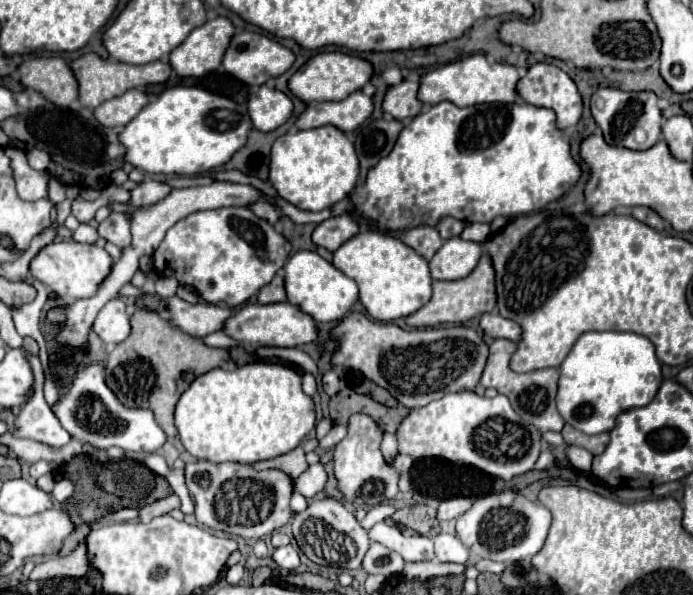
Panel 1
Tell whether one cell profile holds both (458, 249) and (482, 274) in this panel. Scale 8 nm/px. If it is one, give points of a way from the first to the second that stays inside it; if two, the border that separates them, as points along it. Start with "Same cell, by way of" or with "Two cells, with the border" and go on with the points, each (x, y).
Two cells, with the border (433, 280), (454, 281), (465, 278), (468, 274), (472, 273), (484, 252)

